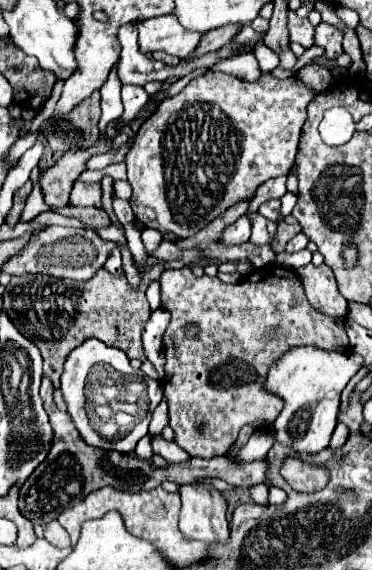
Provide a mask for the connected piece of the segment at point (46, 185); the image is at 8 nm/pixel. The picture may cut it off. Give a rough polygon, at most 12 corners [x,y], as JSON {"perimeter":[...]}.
{"perimeter":[[99,139],[89,149],[67,151],[39,173],[47,205],[67,205],[73,179],[85,161],[105,153]]}

